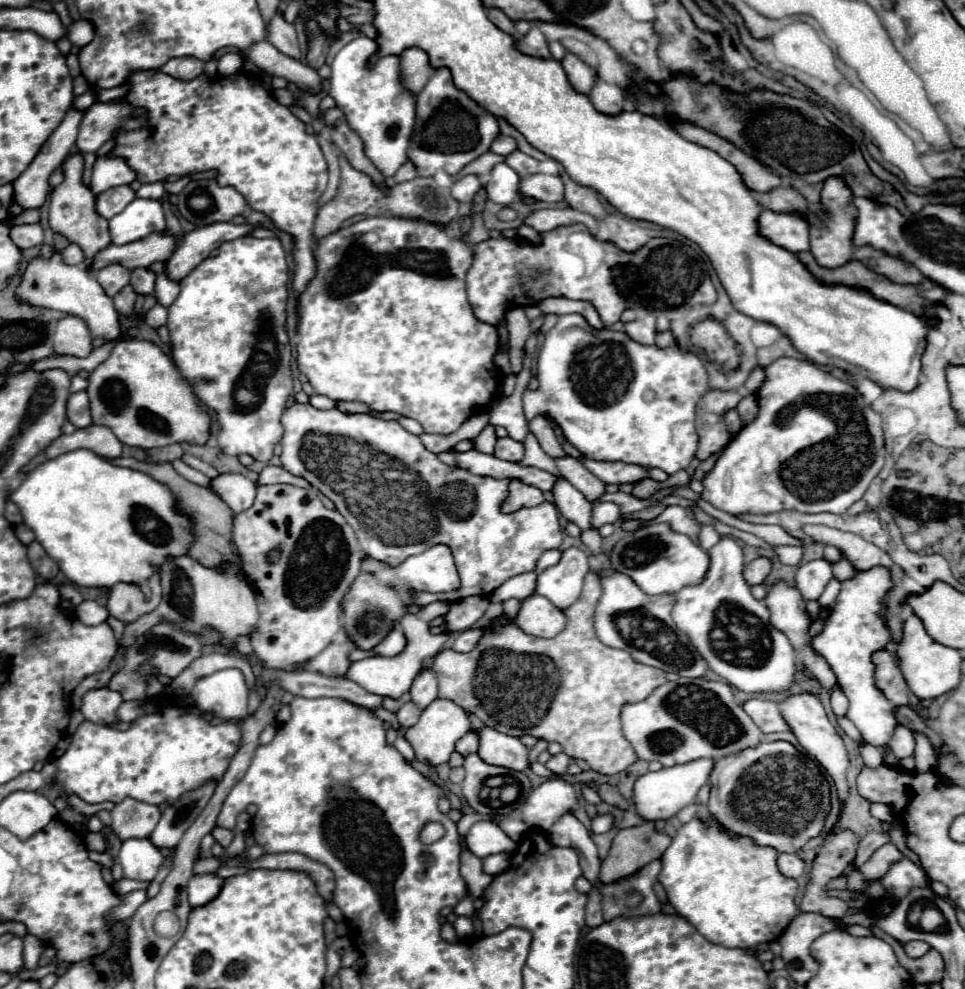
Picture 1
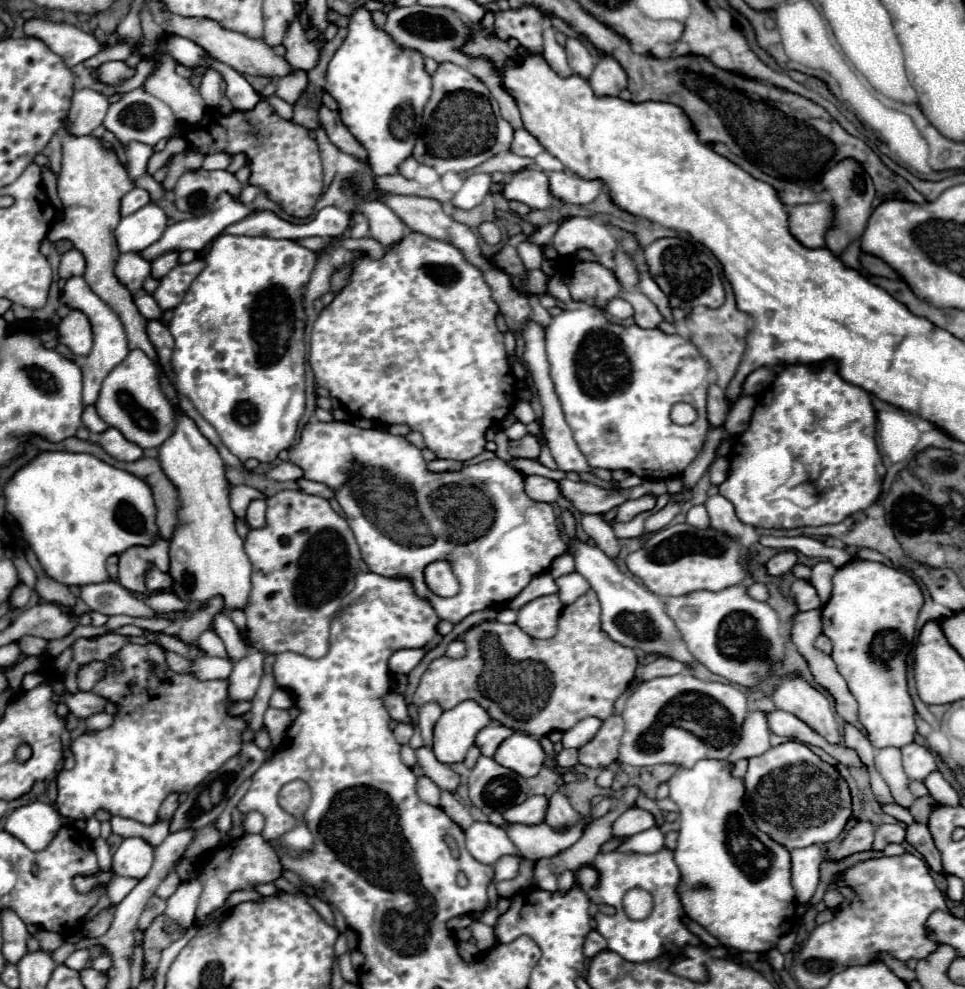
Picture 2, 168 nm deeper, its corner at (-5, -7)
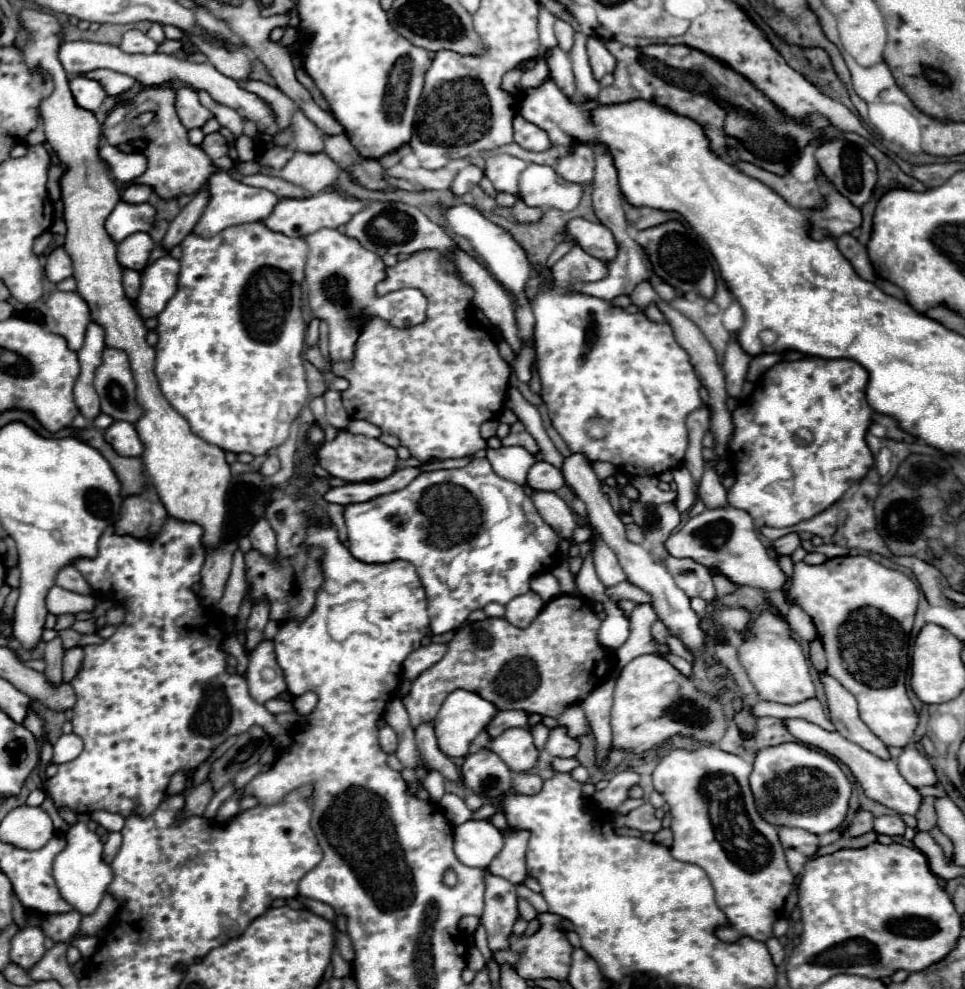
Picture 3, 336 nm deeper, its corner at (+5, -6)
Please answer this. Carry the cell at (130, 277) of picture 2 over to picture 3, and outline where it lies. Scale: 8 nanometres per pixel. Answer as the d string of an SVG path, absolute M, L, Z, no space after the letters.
M133 233L131 237L117 243L117 259L121 267L129 267L135 271L143 271L155 243L149 233Z

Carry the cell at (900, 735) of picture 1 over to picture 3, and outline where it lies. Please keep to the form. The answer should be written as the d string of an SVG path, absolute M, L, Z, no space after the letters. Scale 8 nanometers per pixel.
M907 745L899 755L899 771L905 775L905 781L913 787L937 785L937 775L931 761L913 745Z

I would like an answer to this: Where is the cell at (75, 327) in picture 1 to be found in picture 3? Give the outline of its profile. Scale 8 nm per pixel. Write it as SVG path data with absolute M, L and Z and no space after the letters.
M53 291L47 299L45 325L49 331L67 339L73 351L79 351L85 339L85 329L91 323L85 299L75 291Z

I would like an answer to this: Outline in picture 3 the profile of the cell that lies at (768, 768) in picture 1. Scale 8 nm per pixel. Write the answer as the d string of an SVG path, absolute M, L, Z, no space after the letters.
M783 743L761 749L755 755L749 781L763 819L777 827L801 827L809 833L823 835L837 829L849 809L851 783L835 759L799 743Z

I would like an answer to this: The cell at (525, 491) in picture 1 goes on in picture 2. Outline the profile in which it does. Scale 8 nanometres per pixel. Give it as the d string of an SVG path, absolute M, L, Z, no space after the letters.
M525 476L525 494L535 502L553 504L559 498L559 488L555 480L547 480L541 476Z

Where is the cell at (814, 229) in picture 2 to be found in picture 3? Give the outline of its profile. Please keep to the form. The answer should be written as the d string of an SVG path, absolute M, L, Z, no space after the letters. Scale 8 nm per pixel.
M833 187L833 193L829 193L825 199L825 209L813 211L811 235L813 239L823 239L825 235L839 237L859 227L861 219L861 209Z

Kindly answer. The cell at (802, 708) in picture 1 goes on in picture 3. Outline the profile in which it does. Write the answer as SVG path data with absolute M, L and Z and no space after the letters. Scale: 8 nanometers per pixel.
M773 607L763 609L757 617L753 617L749 625L751 637L743 639L739 645L739 663L747 671L751 683L761 695L763 701L775 701L785 705L795 705L805 699L815 697L815 685L809 675L809 665L801 645L791 637L791 629L783 615L779 615Z

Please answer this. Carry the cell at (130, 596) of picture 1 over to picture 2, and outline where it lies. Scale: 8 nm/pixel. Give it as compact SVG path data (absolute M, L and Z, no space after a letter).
M159 540L151 548L131 548L119 558L119 584L129 592L139 592L145 596L161 594L161 590L149 590L145 580L151 568L159 568L161 572L169 570L169 542Z

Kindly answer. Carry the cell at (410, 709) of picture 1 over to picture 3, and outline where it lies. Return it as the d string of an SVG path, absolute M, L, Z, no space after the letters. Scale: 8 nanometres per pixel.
M383 725L379 729L379 745L385 753L395 753L397 749L397 733L393 731L393 727L389 725Z

